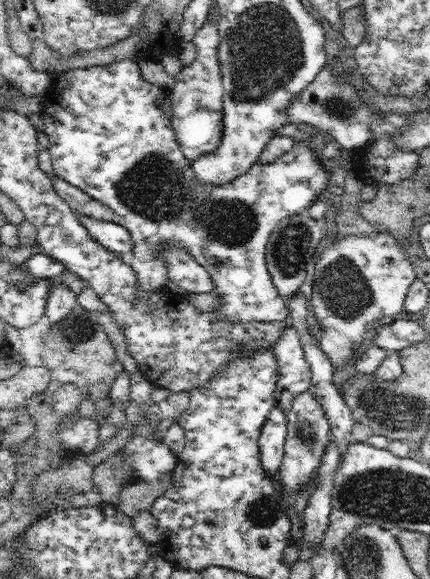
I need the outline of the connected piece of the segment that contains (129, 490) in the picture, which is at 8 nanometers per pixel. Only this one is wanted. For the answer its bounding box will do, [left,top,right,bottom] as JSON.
[119,472,172,518]

